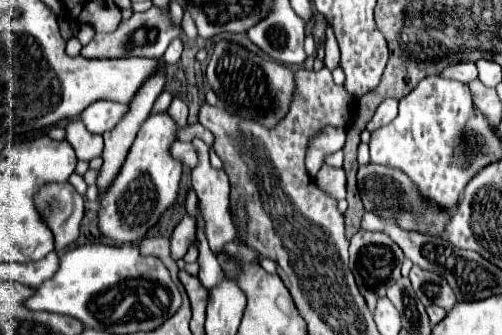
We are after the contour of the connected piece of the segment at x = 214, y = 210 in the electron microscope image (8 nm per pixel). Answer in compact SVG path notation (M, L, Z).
M194 138L192 144L200 152L200 164L198 164L198 168L192 170L192 186L194 186L194 190L198 194L198 200L200 200L200 212L202 212L202 218L204 218L204 234L208 238L210 248L214 252L218 252L222 248L222 244L234 240L234 226L232 226L232 218L228 214L230 184L228 184L228 176L226 176L224 170L216 170L216 168L210 166L210 162L208 162L208 144L204 144L200 138Z

